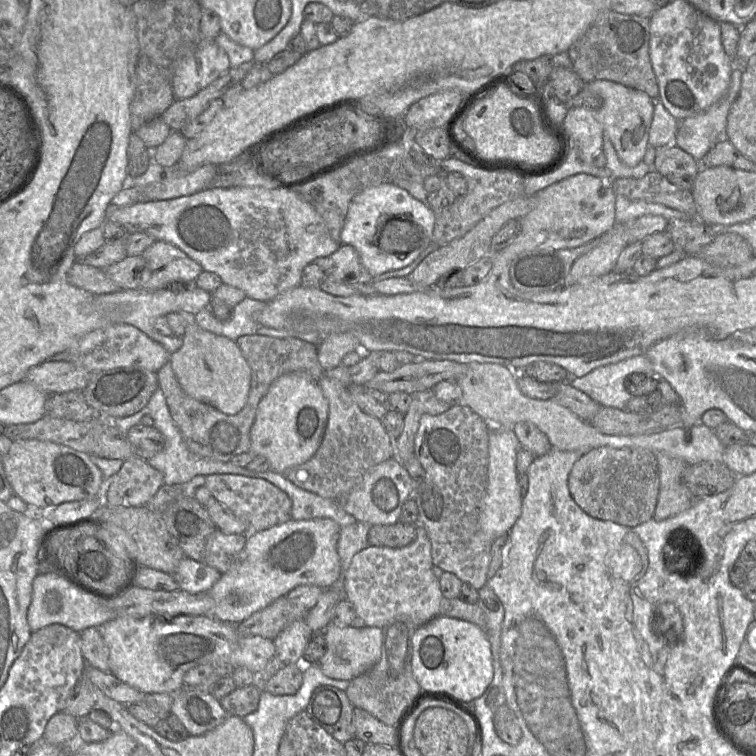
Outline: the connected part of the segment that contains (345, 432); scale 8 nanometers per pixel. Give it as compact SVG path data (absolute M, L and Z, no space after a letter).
M325 373L318 384L328 402L328 420L321 445L311 459L281 475L299 488L340 502L360 484L370 468L394 457L392 439L382 421L365 414L339 380Z

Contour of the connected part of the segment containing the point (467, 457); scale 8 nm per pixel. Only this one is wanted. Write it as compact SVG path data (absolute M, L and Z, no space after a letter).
M464 404L452 405L439 415L423 413L414 438L414 452L420 462L424 476L420 482L413 481L412 498L418 508L417 525L421 525L431 543L431 556L435 566L457 576L476 590L487 584L492 543L479 527L480 508L488 483L489 446L488 424L483 418Z

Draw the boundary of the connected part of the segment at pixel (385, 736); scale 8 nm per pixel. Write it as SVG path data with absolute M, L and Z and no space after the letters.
M361 708L354 710L355 735L366 744L393 747L396 736L392 726L386 725Z

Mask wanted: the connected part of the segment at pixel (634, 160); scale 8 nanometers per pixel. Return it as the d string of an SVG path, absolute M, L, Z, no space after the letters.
M596 80L585 84L588 84L589 90L603 98L603 106L598 111L592 112L602 124L604 135L612 142L620 160L626 166L635 167L642 162L649 147L649 130L653 119L655 101L642 91L609 80Z

